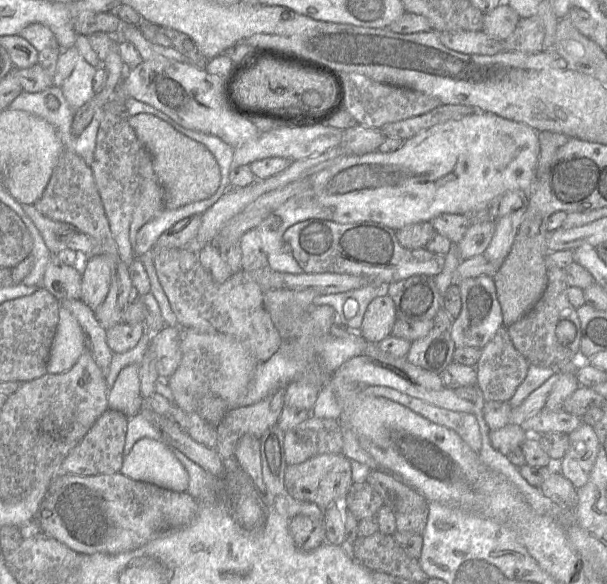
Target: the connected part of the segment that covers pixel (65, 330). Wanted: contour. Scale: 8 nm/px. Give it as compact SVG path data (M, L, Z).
M60 305L59 322L46 371L59 374L69 370L86 350L86 338L73 314Z

